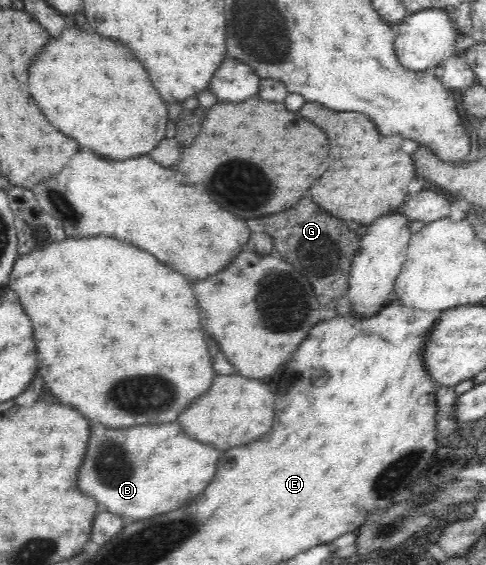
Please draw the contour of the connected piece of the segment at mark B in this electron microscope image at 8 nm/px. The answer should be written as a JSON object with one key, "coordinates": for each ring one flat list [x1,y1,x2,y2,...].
{"coordinates":[[90,422,88,424,88,442,84,460,78,470,78,488,94,498,98,504,102,504,108,512,128,516,134,520,148,518,154,514,166,514,182,506,188,498,194,498,200,494,210,478,216,472,216,464,220,458,220,452,212,446,200,444,192,438,188,438,178,422,158,422,158,424,136,424,130,428,114,428,106,426,102,422]]}

